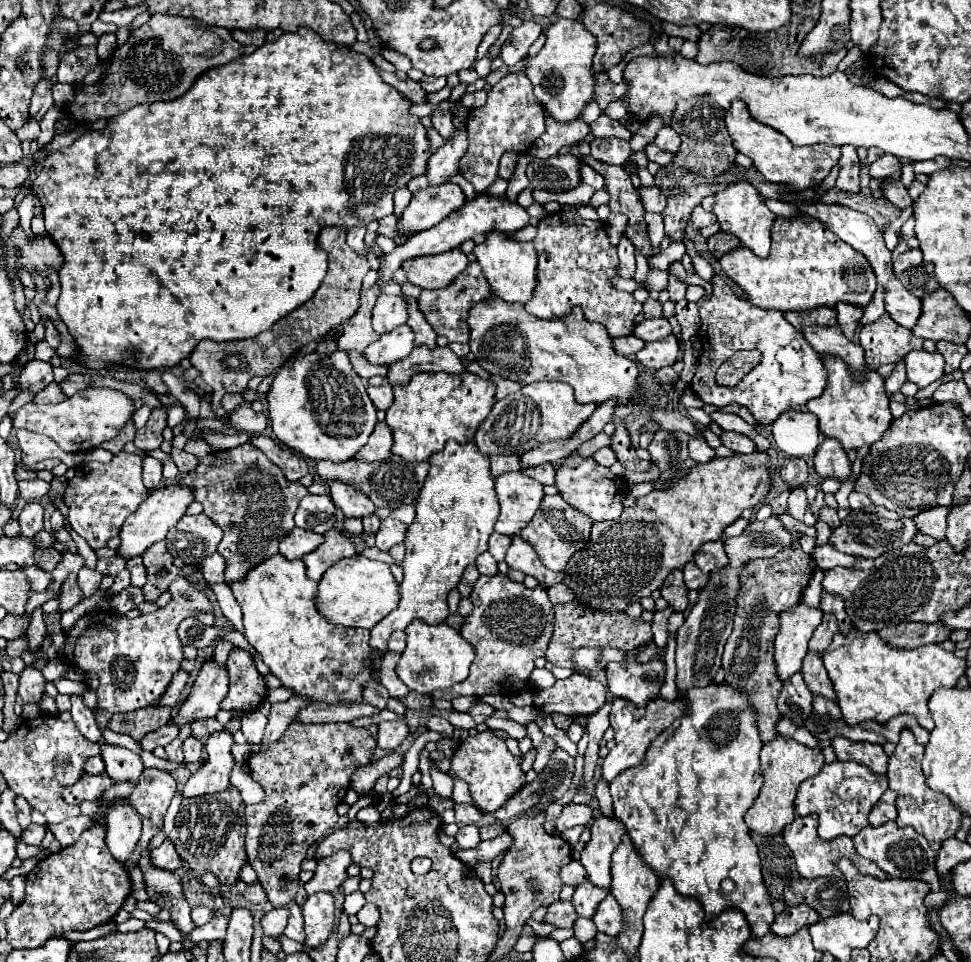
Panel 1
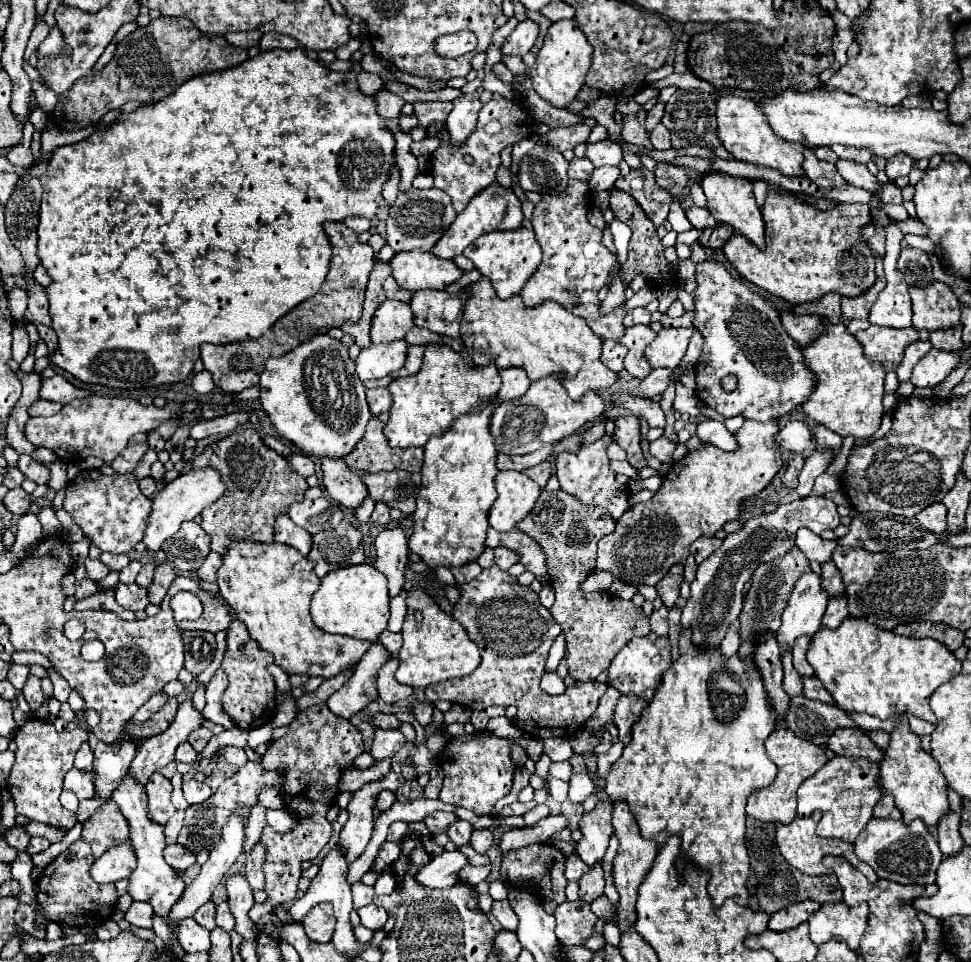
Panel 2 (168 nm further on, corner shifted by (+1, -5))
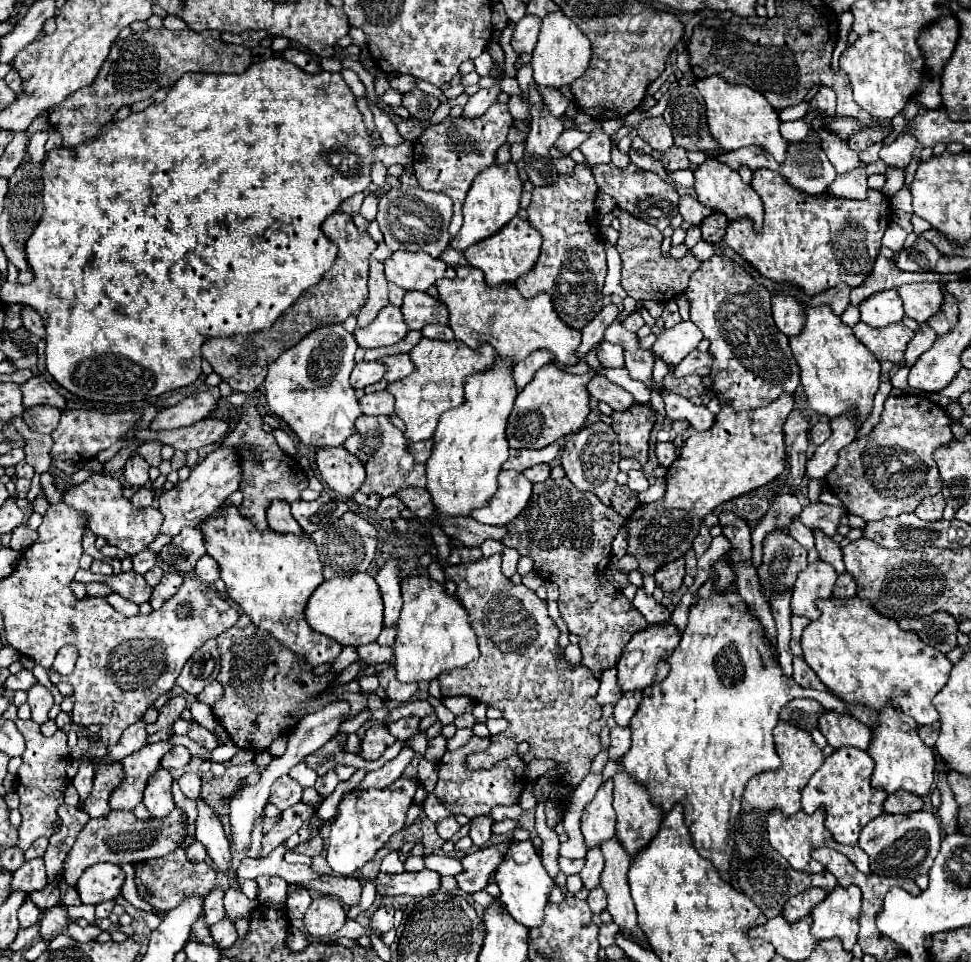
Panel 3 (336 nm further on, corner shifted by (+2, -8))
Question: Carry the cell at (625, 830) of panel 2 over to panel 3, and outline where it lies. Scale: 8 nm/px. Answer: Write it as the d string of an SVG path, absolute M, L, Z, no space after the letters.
M628 773L614 775L614 811L616 811L616 839L630 857L636 857L656 837L664 815L656 805L652 805L646 789L636 785Z

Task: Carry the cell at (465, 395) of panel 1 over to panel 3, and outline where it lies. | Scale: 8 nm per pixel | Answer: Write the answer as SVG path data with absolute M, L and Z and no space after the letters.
M422 337L420 343L410 351L416 365L414 373L388 385L388 391L396 399L396 415L406 423L404 437L408 441L426 441L432 437L438 419L444 411L460 407L464 403L464 381L472 373L482 373L494 367L496 353L490 345L482 345L478 351L462 345L460 341L440 341Z

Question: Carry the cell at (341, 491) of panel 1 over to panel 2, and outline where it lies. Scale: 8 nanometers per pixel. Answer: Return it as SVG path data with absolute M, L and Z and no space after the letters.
M325 458L321 464L323 482L329 496L345 508L359 508L367 496L363 480L345 464L343 458Z

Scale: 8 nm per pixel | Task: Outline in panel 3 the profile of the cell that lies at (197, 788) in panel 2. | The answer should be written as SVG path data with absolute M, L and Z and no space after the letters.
M184 773L180 779L178 779L178 785L182 789L182 793L188 797L188 799L198 799L200 797L200 777L196 773Z

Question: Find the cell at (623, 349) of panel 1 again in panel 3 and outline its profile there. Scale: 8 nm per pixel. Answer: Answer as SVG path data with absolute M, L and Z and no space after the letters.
M602 341L602 343L600 343L600 349L598 349L598 361L602 363L602 367L612 367L612 369L624 367L622 347Z

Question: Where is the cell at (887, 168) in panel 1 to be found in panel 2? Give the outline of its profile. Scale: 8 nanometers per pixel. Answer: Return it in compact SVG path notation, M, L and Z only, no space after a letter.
M895 154L895 158L889 158L887 160L887 176L891 180L899 178L899 176L907 176L911 172L911 166L913 166L913 158L907 158L907 154Z

